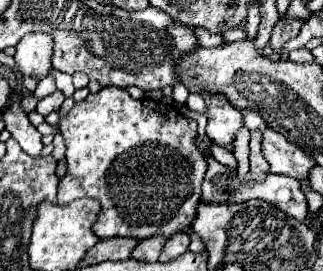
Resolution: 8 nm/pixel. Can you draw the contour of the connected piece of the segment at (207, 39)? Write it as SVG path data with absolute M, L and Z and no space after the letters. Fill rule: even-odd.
M196 28L196 36L200 38L200 46L204 46L204 48L216 48L216 46L224 46L226 44L222 34L212 34L208 30Z

